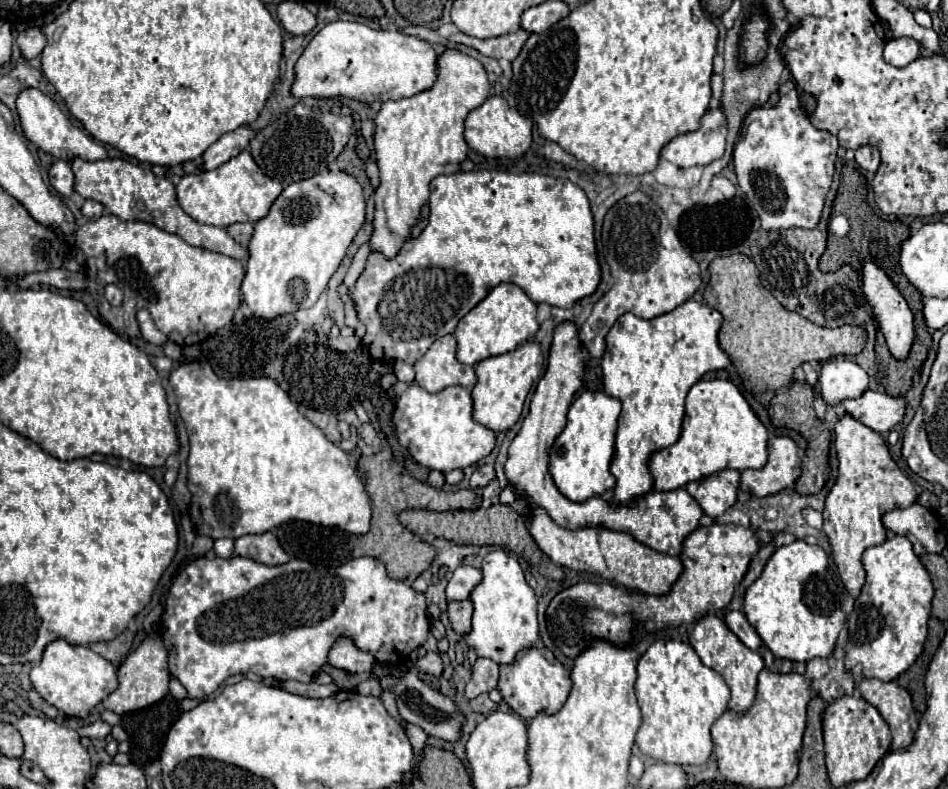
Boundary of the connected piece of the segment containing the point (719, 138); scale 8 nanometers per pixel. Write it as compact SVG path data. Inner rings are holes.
M723 106L709 108L701 118L699 130L673 138L663 148L661 158L677 164L679 168L707 166L723 156L725 138L727 138L727 118Z

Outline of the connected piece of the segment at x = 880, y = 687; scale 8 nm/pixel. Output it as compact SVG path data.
M875 678L861 680L859 690L861 696L871 706L875 706L889 724L893 734L891 750L907 748L913 742L913 734L917 730L917 716L911 706L909 692L899 688L895 682L881 682Z

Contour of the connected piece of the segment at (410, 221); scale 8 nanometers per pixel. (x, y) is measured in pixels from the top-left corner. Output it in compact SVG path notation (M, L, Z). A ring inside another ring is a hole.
M445 48L437 56L435 64L437 80L429 90L423 90L411 98L387 100L383 102L377 118L375 118L375 154L379 166L379 188L375 190L375 216L373 216L373 236L371 248L383 252L385 256L395 256L401 244L409 238L411 226L417 222L421 206L429 200L429 182L439 174L453 174L459 170L459 164L467 156L467 142L463 138L463 122L465 116L481 106L489 96L489 80L483 64L473 56L457 50Z

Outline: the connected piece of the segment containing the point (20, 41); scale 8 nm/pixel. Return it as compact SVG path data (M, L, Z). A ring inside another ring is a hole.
M39 28L23 30L17 36L17 46L19 46L23 58L31 60L31 58L35 58L35 56L39 56L43 52L43 48L45 48L45 36L43 36L43 32Z

